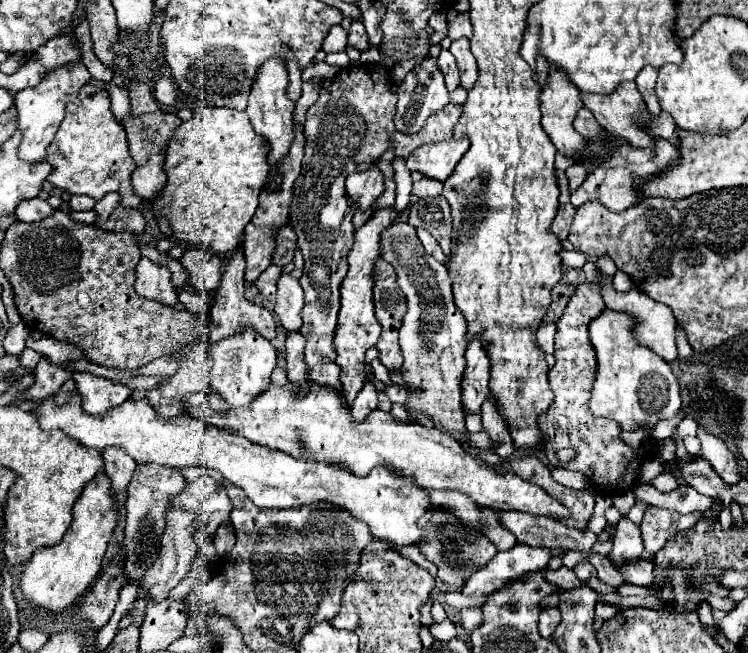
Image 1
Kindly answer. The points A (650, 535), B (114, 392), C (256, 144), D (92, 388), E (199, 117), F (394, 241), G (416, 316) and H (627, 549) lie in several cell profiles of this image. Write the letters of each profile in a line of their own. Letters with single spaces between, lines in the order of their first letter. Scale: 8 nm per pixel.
A
B D
C E
F G
H

